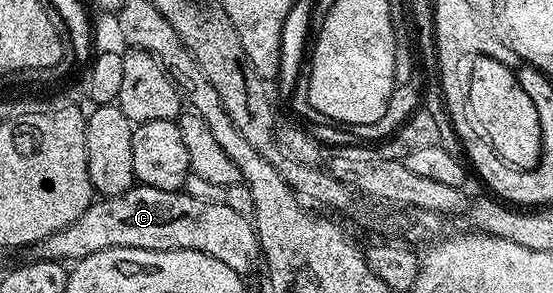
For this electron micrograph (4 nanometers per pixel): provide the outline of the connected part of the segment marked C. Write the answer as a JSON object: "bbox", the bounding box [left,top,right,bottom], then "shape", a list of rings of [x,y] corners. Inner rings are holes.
{"bbox":[28,185,262,273],"shape":[[[134,185],[118,195],[107,195],[90,203],[71,225],[43,237],[28,248],[30,260],[49,259],[68,264],[86,259],[103,249],[130,247],[148,251],[198,251],[231,265],[231,269],[248,273],[262,258],[261,241],[250,217],[235,213],[229,204],[215,199],[200,199],[184,190],[164,191]]]}

